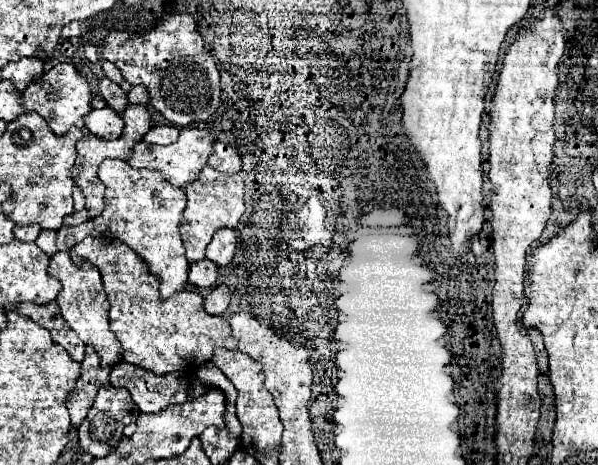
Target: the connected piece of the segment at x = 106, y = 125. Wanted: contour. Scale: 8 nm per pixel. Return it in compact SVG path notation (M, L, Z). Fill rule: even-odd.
M109 107L91 109L85 115L85 127L89 129L89 133L101 139L119 139L119 135L123 133L123 119Z

